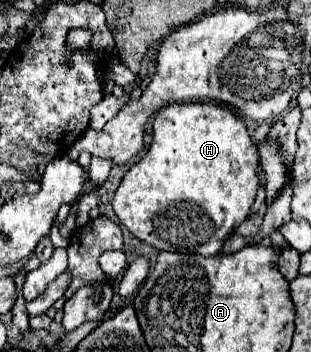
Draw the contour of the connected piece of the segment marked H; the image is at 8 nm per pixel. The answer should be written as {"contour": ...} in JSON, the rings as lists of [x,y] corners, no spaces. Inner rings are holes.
{"contour":[[[174,103],[168,105],[164,109],[158,111],[156,119],[154,119],[154,137],[152,137],[152,145],[148,149],[148,153],[130,167],[130,171],[124,175],[120,187],[114,193],[112,199],[112,207],[114,213],[118,215],[118,219],[122,221],[122,225],[138,239],[146,241],[148,245],[160,249],[160,251],[174,251],[174,253],[196,253],[196,255],[218,255],[224,241],[234,233],[234,229],[250,215],[256,191],[258,191],[258,147],[252,141],[252,137],[248,135],[248,129],[244,125],[244,121],[230,109],[220,107],[216,103]]]}

